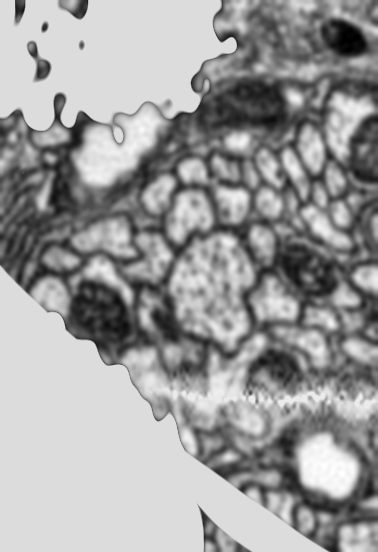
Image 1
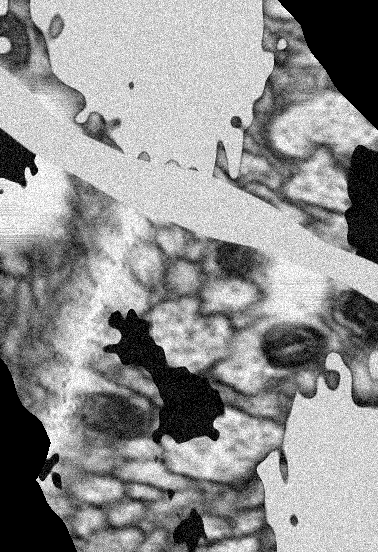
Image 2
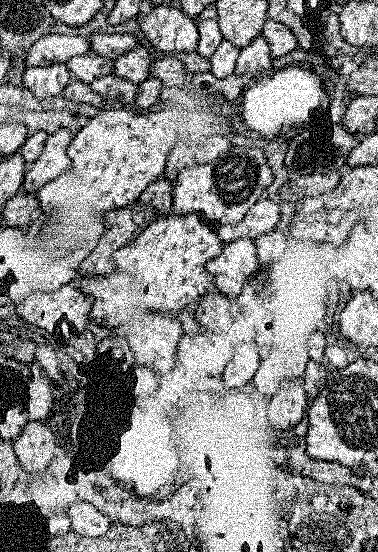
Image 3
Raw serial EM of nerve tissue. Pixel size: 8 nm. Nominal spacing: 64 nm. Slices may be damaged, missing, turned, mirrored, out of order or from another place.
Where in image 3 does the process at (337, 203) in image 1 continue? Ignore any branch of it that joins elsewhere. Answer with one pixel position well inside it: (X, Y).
(315, 342)

